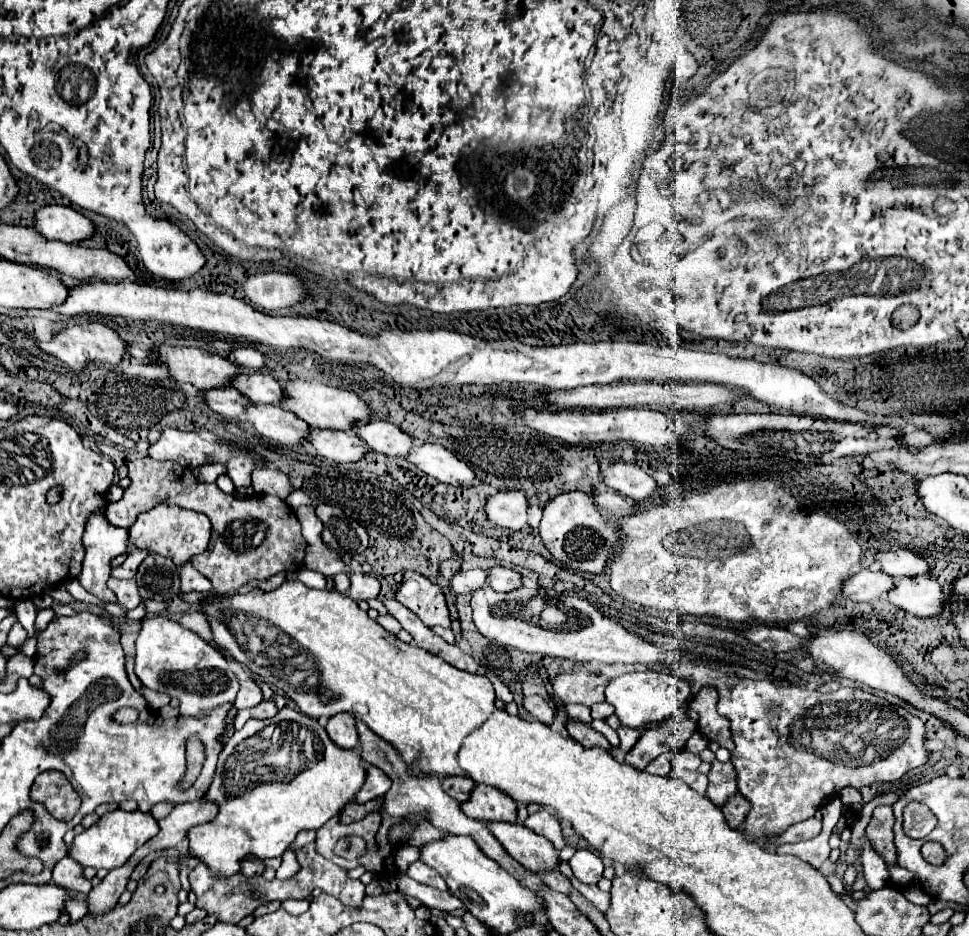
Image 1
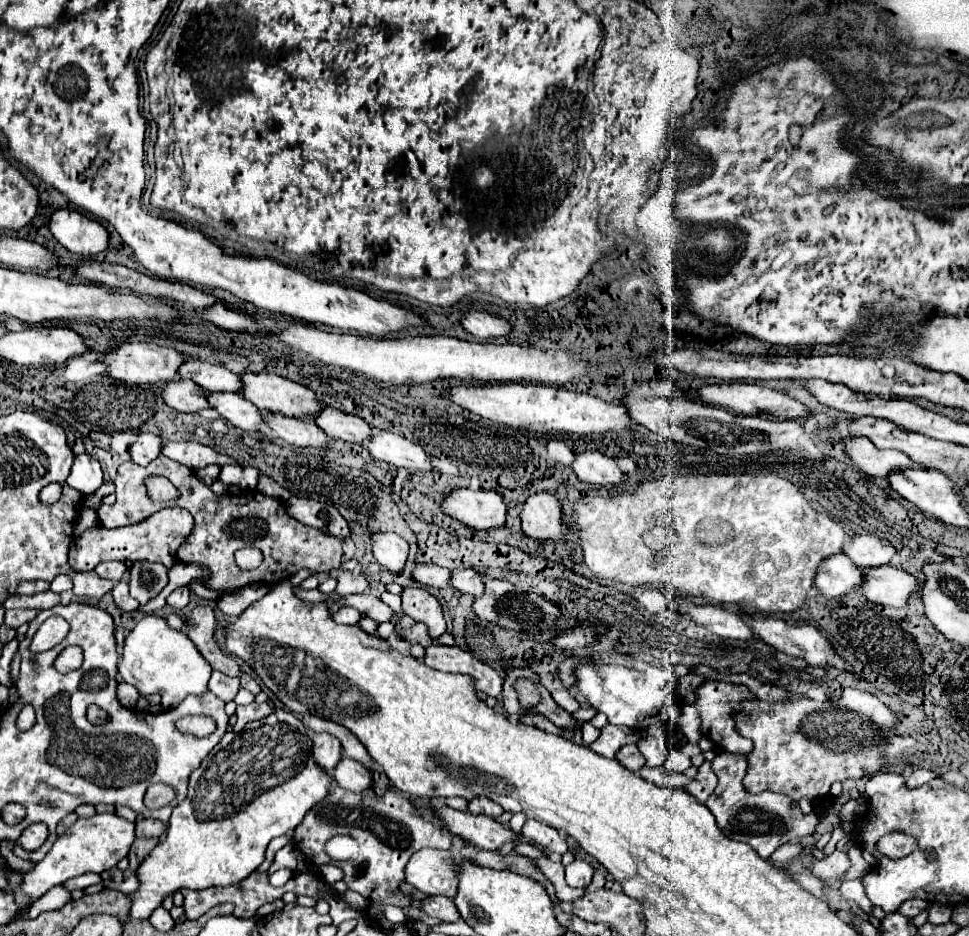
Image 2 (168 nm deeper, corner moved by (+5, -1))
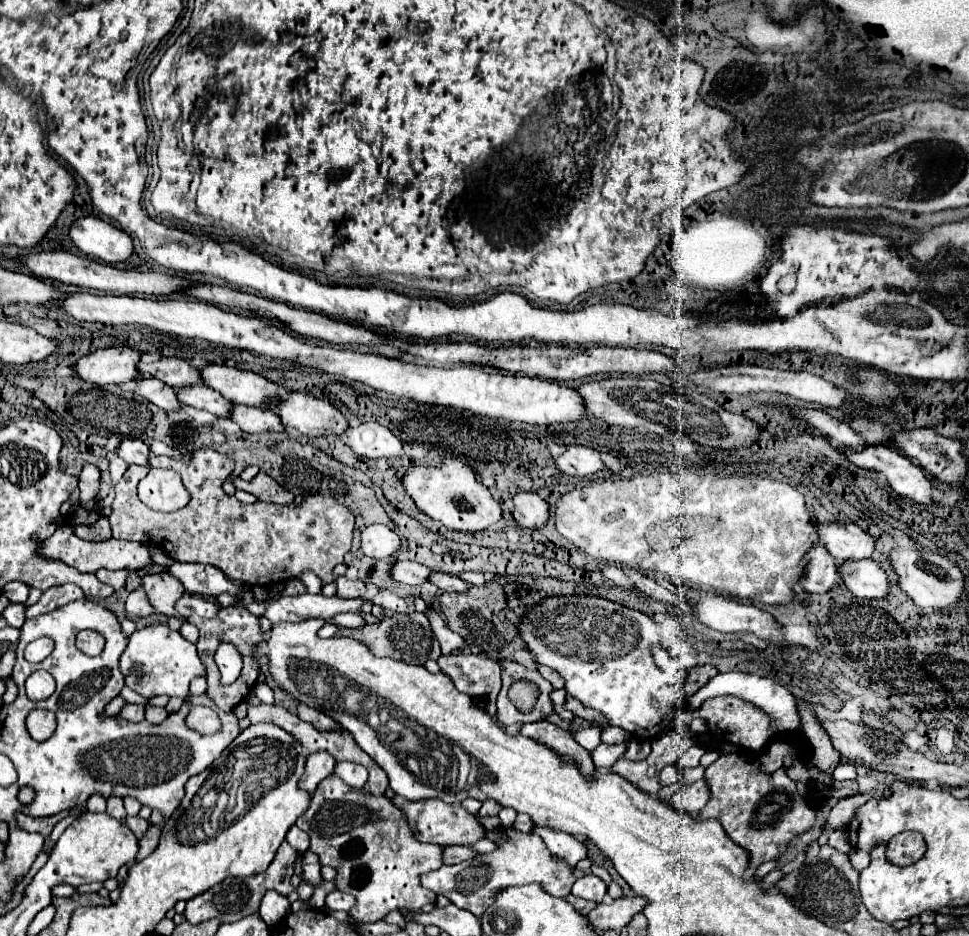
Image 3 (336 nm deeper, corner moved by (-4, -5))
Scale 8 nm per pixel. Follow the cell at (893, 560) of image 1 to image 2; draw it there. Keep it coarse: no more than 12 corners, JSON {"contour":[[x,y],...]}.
{"contour":[[853,535],[843,553],[857,567],[885,565],[895,547],[875,535]]}

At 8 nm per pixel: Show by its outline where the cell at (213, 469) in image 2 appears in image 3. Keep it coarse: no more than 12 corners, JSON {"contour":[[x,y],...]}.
{"contour":[[266,473],[252,481],[232,479],[236,489],[246,489],[262,501],[294,503],[294,495]]}

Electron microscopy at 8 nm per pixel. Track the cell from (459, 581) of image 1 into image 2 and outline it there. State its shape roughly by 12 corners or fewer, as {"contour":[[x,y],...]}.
{"contour":[[417,563],[413,581],[429,587],[449,585],[449,569]]}

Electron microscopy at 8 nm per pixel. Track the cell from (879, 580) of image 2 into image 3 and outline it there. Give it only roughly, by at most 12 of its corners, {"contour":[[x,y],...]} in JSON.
{"contour":[[872,559],[846,561],[842,577],[860,599],[886,599],[890,579]]}

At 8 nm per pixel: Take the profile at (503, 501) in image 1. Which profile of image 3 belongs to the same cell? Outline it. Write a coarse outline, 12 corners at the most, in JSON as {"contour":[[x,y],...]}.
{"contour":[[458,459],[410,467],[416,507],[454,531],[484,531],[502,507]]}

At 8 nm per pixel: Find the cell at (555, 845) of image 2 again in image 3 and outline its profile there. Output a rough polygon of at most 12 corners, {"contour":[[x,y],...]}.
{"contour":[[534,827],[552,855],[572,867],[586,857],[586,847],[568,833]]}

